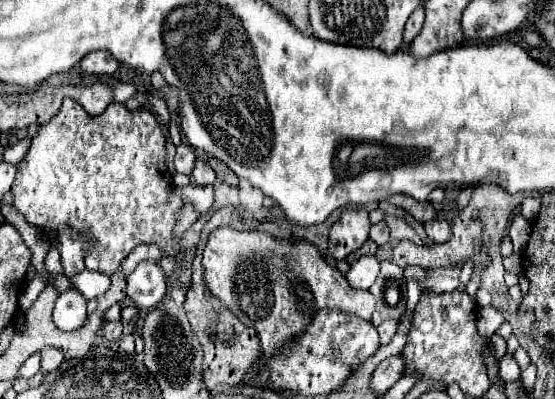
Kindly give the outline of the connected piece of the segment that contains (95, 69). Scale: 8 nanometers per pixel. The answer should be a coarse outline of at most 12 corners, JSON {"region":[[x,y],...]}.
{"region":[[94,51],[80,61],[86,75],[114,75],[118,61],[106,51]]}

